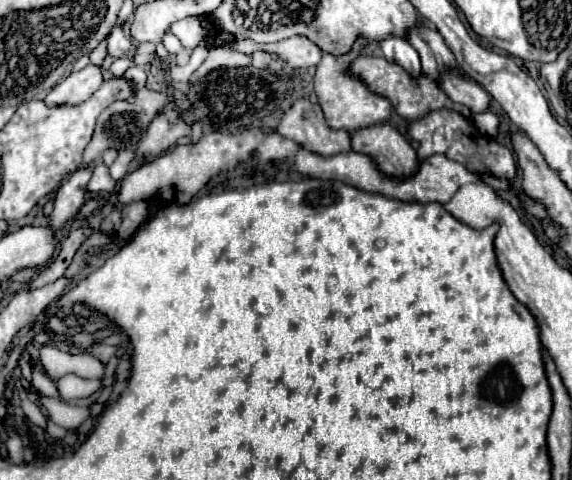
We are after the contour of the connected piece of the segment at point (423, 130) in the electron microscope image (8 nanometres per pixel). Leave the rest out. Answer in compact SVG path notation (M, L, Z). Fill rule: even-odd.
M449 109L447 111L429 111L423 119L411 121L407 127L407 133L409 133L409 137L413 137L421 143L421 147L417 151L419 159L427 159L435 153L441 153L441 155L465 165L471 173L477 173L483 177L497 177L497 179L513 181L517 175L517 165L515 165L515 159L513 159L513 153L509 147L503 147L489 137L483 137L471 121L467 121L463 115L453 113Z

